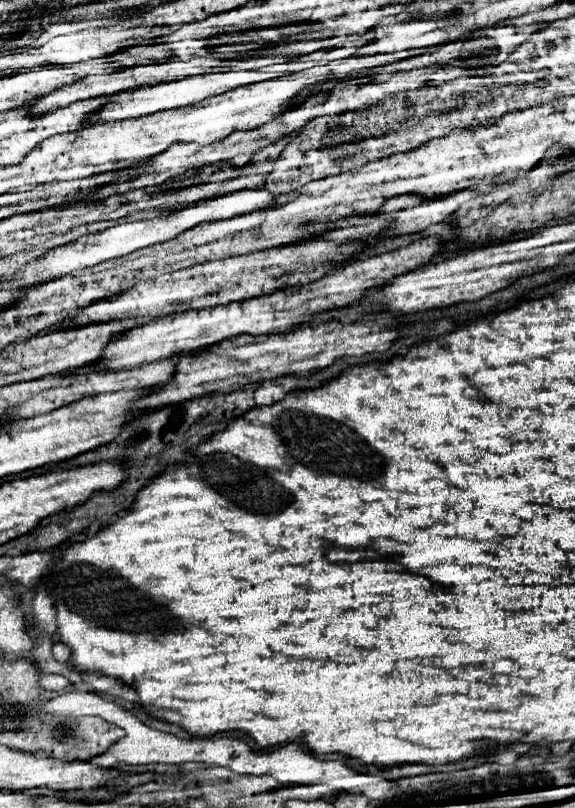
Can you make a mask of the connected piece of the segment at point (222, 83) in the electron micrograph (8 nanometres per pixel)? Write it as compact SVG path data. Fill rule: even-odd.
M225 72L225 74L203 74L203 76L189 76L183 80L173 80L173 82L159 82L159 84L151 84L151 86L139 86L133 90L123 90L117 94L117 100L109 100L109 104L101 106L97 112L97 122L111 122L111 120L123 120L123 118L137 118L143 114L153 114L157 110L169 110L169 108L177 108L177 106L187 106L187 104L195 104L201 102L209 96L217 96L223 94L227 90L239 88L239 86L247 86L247 84L255 84L261 80L269 80L275 74L267 74L267 72Z

